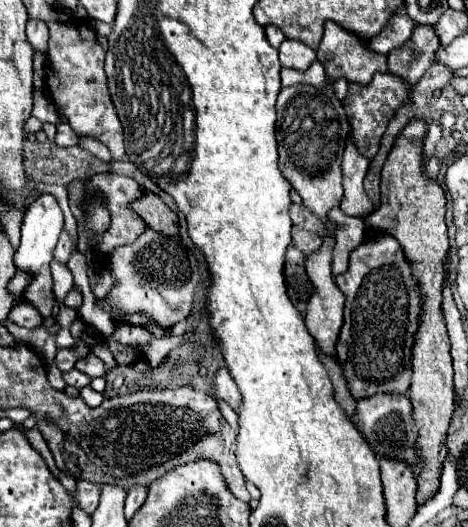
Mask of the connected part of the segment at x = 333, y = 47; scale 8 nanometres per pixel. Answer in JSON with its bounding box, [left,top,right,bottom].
[318,21,386,85]

